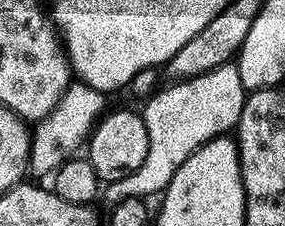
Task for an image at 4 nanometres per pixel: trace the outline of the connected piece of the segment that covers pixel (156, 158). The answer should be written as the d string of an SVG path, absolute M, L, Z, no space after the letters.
M228 62L211 74L169 88L153 102L146 103L140 115L147 135L146 159L129 178L103 186L102 196L118 205L127 200L143 200L161 194L195 152L213 142L210 140L217 134L231 132L245 95L237 66Z

